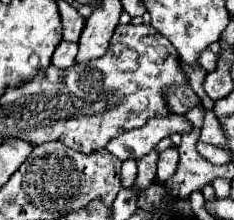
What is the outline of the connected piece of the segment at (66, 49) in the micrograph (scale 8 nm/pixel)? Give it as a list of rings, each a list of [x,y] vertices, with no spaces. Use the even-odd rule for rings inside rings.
[[[62,40],[52,56],[52,64],[58,68],[70,68],[74,64],[74,56],[78,52],[78,44],[76,42],[66,42]]]

